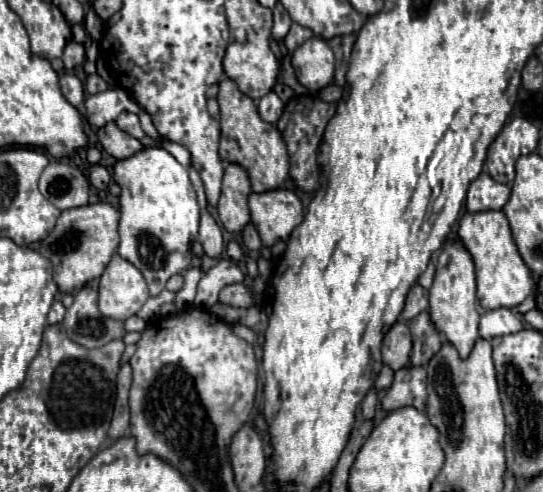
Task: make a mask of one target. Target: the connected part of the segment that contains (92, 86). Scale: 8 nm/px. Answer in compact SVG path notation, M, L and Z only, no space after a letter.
M98 74L88 76L88 80L86 80L86 92L88 94L98 94L98 92L104 92L104 90L108 90L108 84Z

